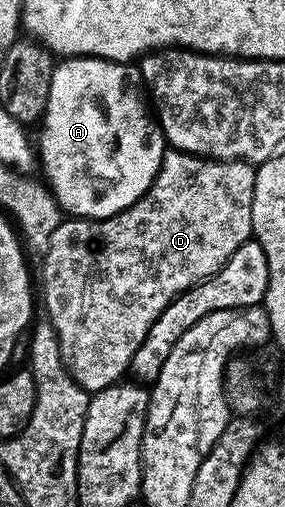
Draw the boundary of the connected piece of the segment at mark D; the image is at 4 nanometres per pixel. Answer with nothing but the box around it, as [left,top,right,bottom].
[43,149,256,392]

